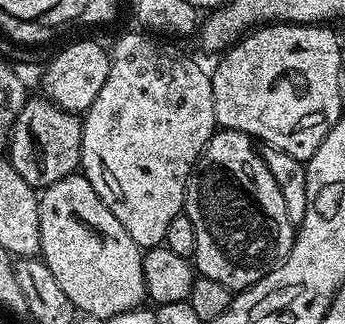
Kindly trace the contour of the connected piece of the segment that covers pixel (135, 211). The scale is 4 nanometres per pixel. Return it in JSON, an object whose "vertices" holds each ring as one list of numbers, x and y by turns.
{"vertices":[[138,32,139,34,125,34,109,50,109,63,111,72,107,72,107,80,103,83,103,88,99,88,99,96,91,104,91,108,84,111,81,131,83,140,81,141,81,165,85,178,91,180,91,188,99,192,99,200,115,212,115,220,127,228,127,236,135,240,135,244,142,248,162,245,167,236,167,227,171,225,171,220,182,213,185,208,185,184,189,181,193,165,199,160,203,148,211,140,211,136,218,129,217,117,215,116,215,96,213,95,213,79,208,73,201,71,201,66,197,62,192,62,185,54,180,54,174,44,169,40,162,40,148,32]]}

